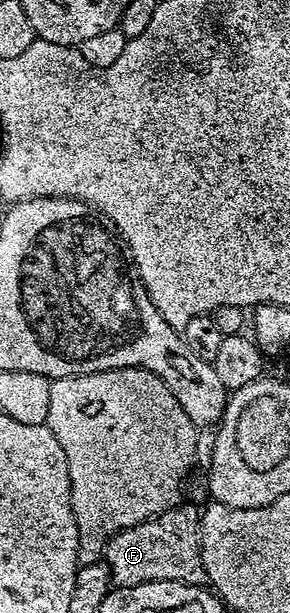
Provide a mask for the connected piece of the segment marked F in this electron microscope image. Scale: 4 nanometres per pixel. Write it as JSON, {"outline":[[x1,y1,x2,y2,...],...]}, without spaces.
{"outline":[[184,500,171,506,166,512,162,512,153,518,147,518,146,521,134,524,114,535,104,545,102,555,102,562,108,568,111,585,119,588,150,584,151,582,181,582,191,586,204,586,208,582,208,577,206,576,206,564,202,564,202,552,200,551,201,513,202,510,199,505,197,507,191,506,187,500]]}

